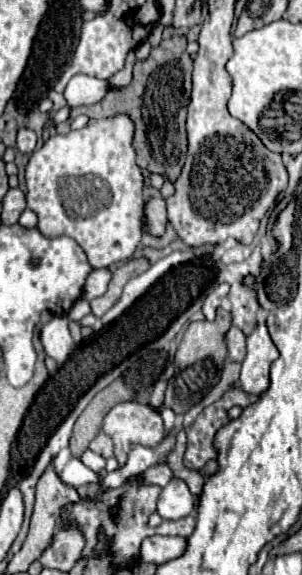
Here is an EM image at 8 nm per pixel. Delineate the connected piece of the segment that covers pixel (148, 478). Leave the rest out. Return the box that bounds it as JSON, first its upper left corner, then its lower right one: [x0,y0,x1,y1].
[141,465,173,487]

